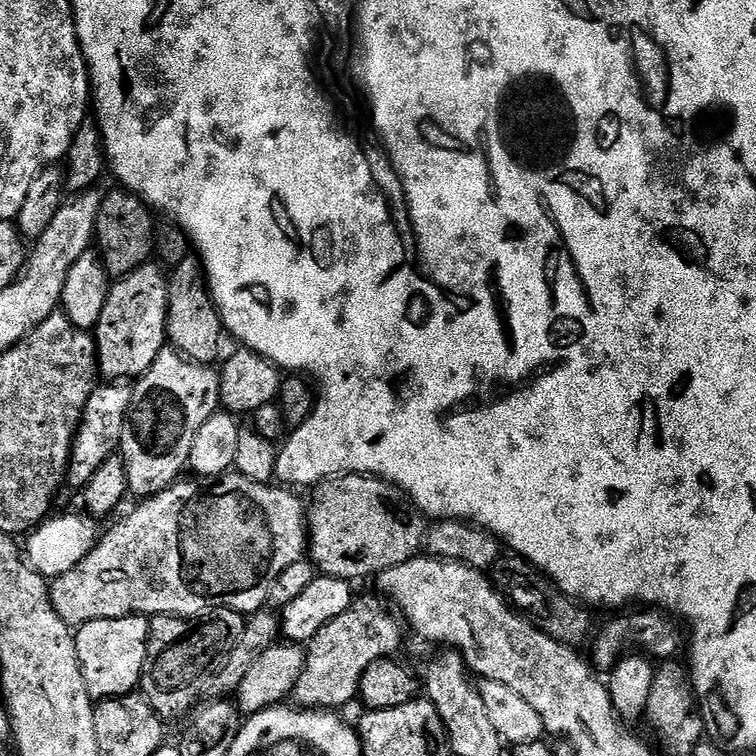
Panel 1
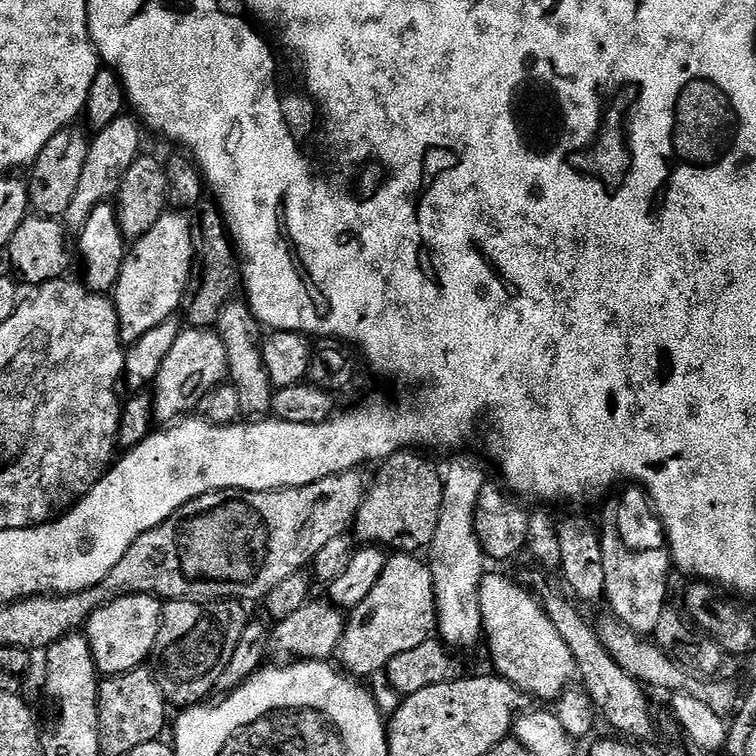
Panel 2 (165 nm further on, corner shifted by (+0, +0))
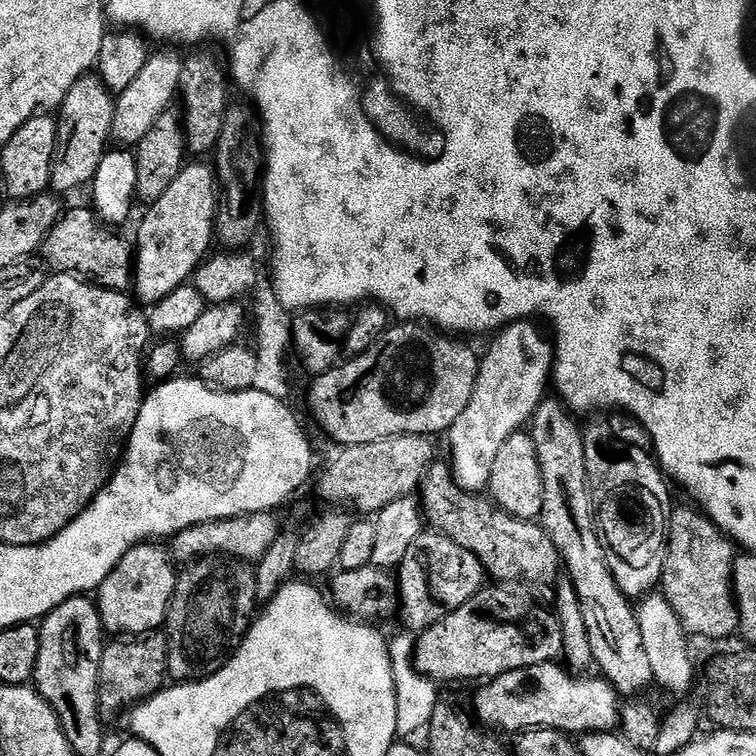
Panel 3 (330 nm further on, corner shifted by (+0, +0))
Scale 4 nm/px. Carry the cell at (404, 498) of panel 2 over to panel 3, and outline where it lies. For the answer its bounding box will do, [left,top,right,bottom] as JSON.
[418,463,562,585]

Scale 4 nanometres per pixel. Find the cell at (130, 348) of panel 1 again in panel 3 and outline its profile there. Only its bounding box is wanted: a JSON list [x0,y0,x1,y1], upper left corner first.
[134,162,218,305]

